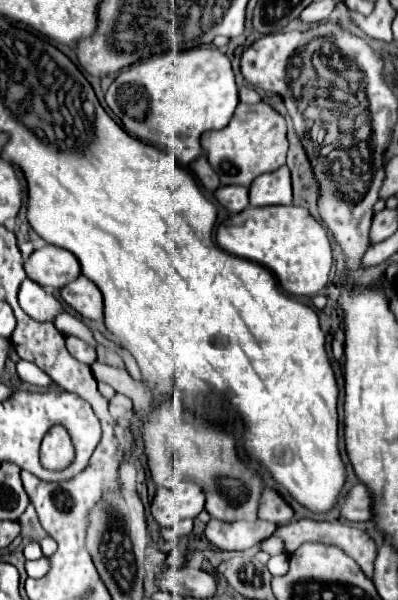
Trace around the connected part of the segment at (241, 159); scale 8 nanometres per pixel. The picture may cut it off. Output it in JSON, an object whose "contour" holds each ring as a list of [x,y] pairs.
{"contour":[[[239,104],[231,122],[223,130],[205,132],[201,136],[201,146],[209,158],[211,166],[217,172],[223,186],[241,184],[251,186],[251,182],[265,174],[273,172],[285,164],[287,156],[287,124],[281,114],[277,114],[269,104]]]}

